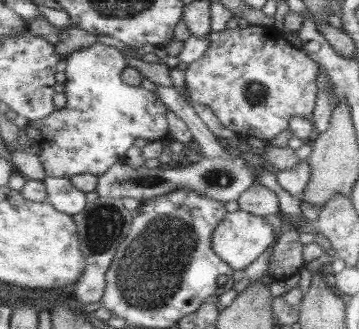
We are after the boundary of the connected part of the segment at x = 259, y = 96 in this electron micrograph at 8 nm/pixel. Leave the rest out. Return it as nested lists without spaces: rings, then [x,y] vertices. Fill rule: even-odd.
[[[250,25],[243,29],[213,31],[209,37],[209,51],[202,59],[188,65],[186,81],[193,102],[210,107],[225,129],[244,137],[270,140],[288,129],[289,118],[297,116],[310,120],[320,68],[304,52],[287,43],[272,27]]]

